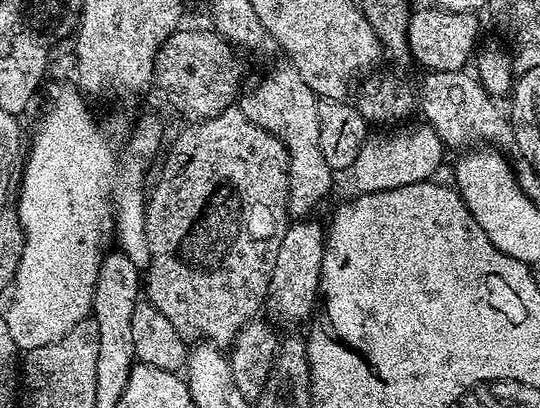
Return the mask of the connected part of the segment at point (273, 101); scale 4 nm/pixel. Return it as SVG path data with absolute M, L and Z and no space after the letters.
M291 67L272 69L252 90L239 98L238 108L250 123L272 133L284 145L288 153L288 216L304 219L320 205L320 200L332 189L334 171L322 155L318 143L318 107L320 101L316 93L306 87L306 83Z

